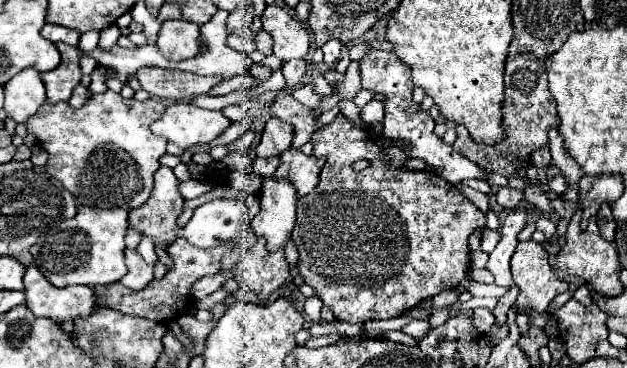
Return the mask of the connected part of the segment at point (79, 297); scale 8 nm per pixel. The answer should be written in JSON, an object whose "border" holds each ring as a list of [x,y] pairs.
{"border":[[[35,265],[27,267],[27,273],[23,277],[25,281],[25,297],[27,307],[37,313],[37,317],[51,317],[57,325],[65,321],[85,319],[89,317],[97,305],[99,299],[93,291],[93,287],[75,285],[75,287],[55,287],[51,285]]]}

